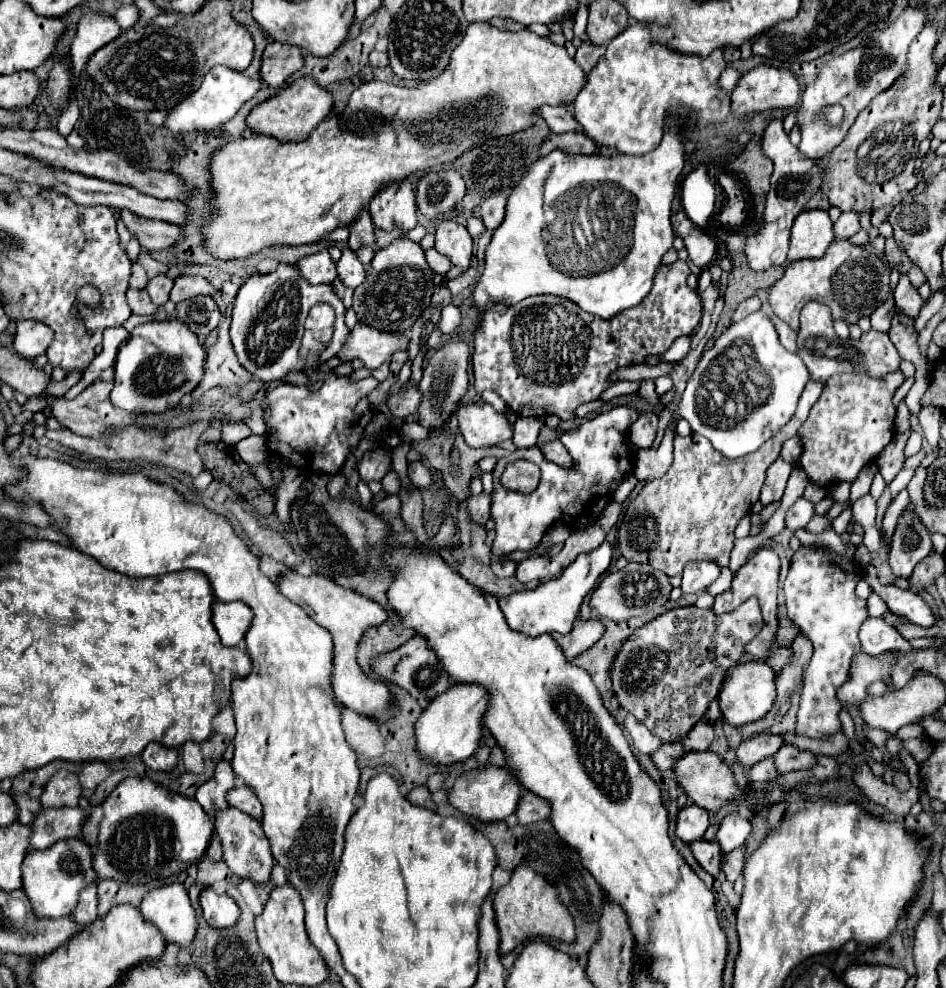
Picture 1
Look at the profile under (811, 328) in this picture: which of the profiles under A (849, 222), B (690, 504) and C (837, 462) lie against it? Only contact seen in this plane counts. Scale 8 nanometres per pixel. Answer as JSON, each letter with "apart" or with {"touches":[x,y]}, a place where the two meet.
{"A":"apart","B":{"touches":[818,380]},"C":{"touches":[862,369]}}

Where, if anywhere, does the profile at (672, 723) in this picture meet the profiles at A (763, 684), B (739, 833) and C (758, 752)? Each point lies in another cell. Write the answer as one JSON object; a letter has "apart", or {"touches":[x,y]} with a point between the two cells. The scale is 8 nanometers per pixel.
{"A":{"touches":[725,677]},"B":"apart","C":"apart"}

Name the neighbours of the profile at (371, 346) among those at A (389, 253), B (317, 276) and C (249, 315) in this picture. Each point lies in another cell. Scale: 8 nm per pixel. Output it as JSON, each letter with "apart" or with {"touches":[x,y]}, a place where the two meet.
{"A":{"touches":[380,330]},"B":"apart","C":{"touches":[342,342]}}

